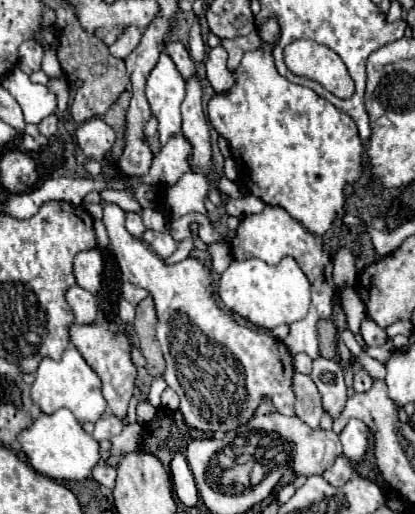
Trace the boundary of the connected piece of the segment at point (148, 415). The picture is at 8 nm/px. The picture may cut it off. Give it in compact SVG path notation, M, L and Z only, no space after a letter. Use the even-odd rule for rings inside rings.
M142 401L142 403L138 403L138 407L136 407L136 415L138 415L138 423L144 425L144 423L148 423L148 421L154 419L156 409L154 409L148 401Z

